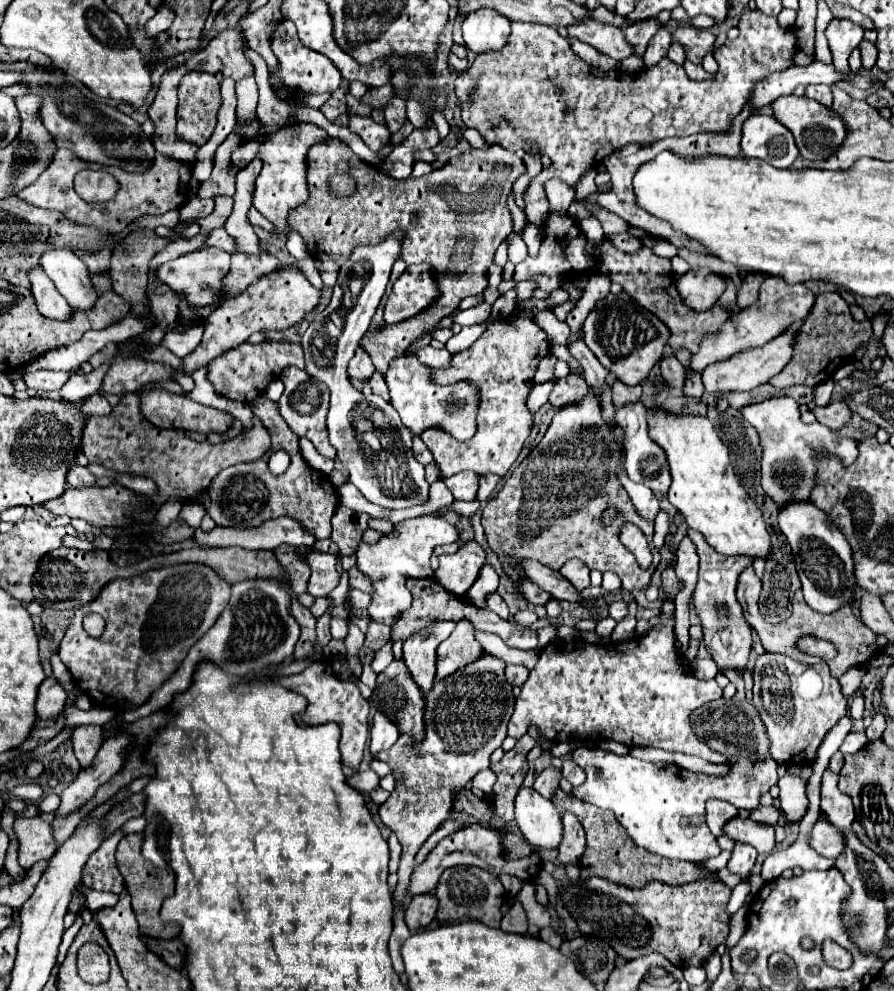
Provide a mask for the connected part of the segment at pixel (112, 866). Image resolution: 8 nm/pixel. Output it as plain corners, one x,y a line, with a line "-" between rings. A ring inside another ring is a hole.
116,829
102,847
88,859
82,875
82,883
96,891
110,891
120,895
124,889
124,879
116,867
116,847
124,837
122,829
-
116,875
116,877
114,877

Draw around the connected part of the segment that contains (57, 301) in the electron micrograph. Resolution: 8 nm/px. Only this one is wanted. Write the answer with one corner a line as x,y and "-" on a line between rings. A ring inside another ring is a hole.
32,269
30,273
30,283
32,283
32,295
36,299
36,307
38,311
48,317
48,319
56,319
56,321
66,321
74,315
74,309
68,305
68,301
58,293
58,289
54,287
54,283
50,281
50,277
40,269

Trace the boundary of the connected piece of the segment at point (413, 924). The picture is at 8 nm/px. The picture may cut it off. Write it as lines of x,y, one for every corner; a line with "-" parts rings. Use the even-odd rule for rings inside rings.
416,895
406,907
406,925
410,931
426,929
436,915
438,899
434,895

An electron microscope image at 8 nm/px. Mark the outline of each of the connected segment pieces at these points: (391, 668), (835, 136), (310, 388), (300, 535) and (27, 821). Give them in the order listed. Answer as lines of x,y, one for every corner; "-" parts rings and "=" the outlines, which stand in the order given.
392,659
392,663
378,675
376,689
372,693
372,701
378,707
378,711
386,713
400,729
400,733
412,735
416,741
424,737
424,695
422,689
410,679
410,671
402,659
=
796,95
778,97
772,103
772,111
774,111
774,119
778,119
778,123
786,125
788,131
792,131
792,135
796,139
796,147
806,161
828,159
846,137
846,125
838,117
838,113
822,107
818,101
814,101
810,97
796,97
=
286,367
286,371
282,371
280,379
284,383
284,393
278,399
278,409
280,409
280,415
284,417
284,421
288,423
288,427
298,437
310,439
320,455
336,459
336,451
330,445
328,431
326,431
326,413
328,413
328,405
330,405
328,387
324,383
318,383
312,375
308,375
304,369
298,369
298,367
=
286,515
278,519
270,519
262,523
260,527
252,529
224,529
216,527
210,533
204,533
202,529
196,529
194,541
208,547
230,547
240,545
244,549
276,549
278,545
314,545
314,535
306,533
306,527
302,527
296,519
290,519
=
40,817
15,819
14,833
18,839
18,861
26,871
34,863
50,859
58,849
50,823

